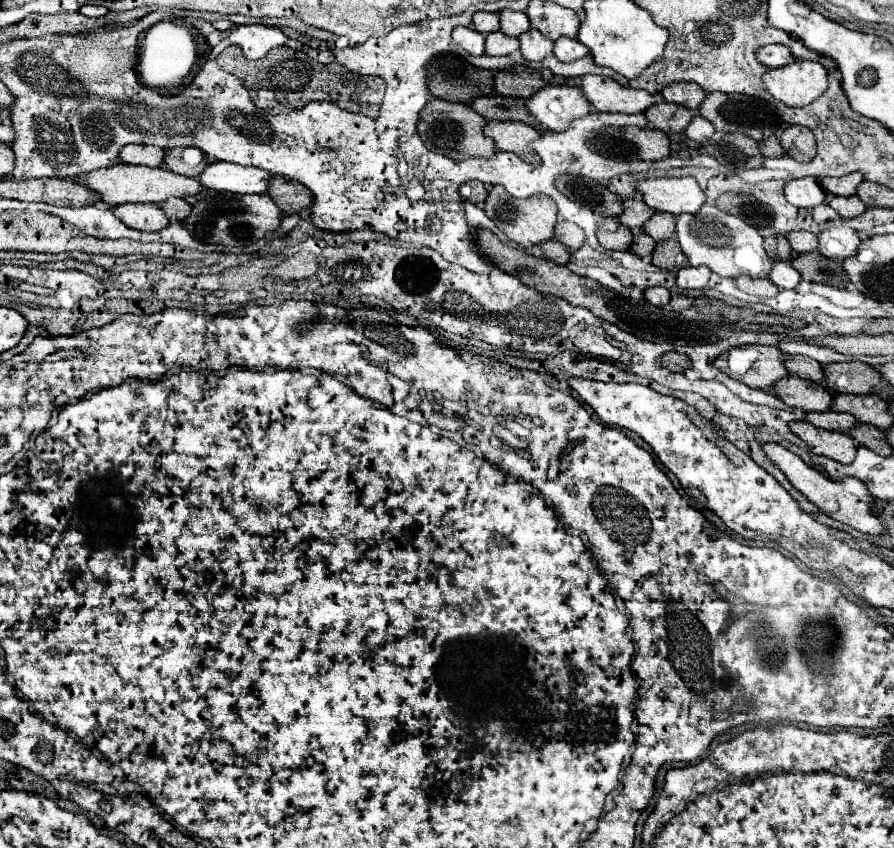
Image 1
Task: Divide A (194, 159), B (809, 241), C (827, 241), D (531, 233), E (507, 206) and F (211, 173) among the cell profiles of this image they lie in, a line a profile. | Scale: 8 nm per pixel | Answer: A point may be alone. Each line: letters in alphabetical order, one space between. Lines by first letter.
A
B
C
D E
F

